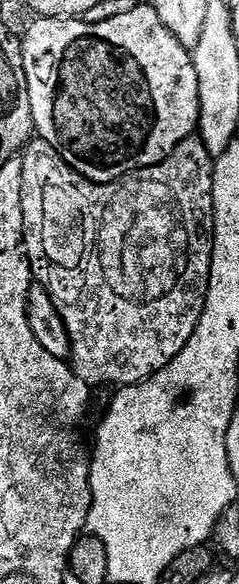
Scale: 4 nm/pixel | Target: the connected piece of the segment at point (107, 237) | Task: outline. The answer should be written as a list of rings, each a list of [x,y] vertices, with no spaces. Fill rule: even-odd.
[[[40,137],[34,138],[23,152],[23,225],[25,226],[25,252],[29,255],[29,264],[33,270],[34,280],[49,290],[50,297],[61,311],[65,322],[65,331],[69,334],[71,344],[71,366],[74,373],[84,383],[110,383],[113,389],[130,387],[151,378],[163,370],[178,353],[191,341],[195,329],[199,325],[199,317],[205,308],[205,298],[209,292],[211,277],[211,261],[213,260],[213,164],[214,156],[207,153],[207,145],[199,137],[185,139],[172,151],[162,163],[133,171],[113,183],[93,183],[84,179],[79,172],[71,169],[67,161],[57,150],[45,143]],[[101,297],[101,303],[93,303],[89,309],[85,307],[85,299]]]

